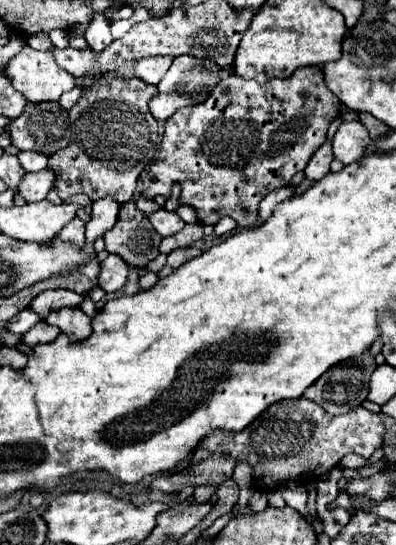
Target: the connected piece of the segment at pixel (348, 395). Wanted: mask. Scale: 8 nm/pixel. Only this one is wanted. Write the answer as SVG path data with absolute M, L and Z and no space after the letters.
M365 351L359 357L353 359L345 359L337 365L333 365L329 371L325 371L305 393L303 397L315 401L317 405L321 405L329 415L343 415L349 413L351 409L359 407L365 399L367 399L367 391L369 391L369 377L375 371L377 363L373 359L373 355L369 351Z

